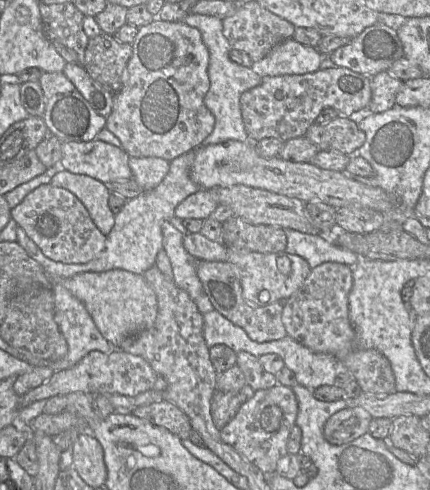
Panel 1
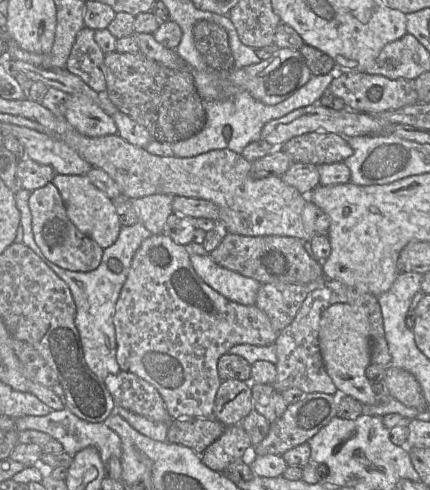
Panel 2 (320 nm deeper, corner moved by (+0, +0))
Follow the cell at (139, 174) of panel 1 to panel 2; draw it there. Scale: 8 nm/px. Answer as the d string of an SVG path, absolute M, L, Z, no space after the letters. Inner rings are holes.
M153 194L130 199L139 222L152 234L165 233L165 224L173 214L172 201L175 196Z

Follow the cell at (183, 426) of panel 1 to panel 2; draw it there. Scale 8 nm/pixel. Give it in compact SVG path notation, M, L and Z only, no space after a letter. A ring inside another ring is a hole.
M178 418L168 425L167 441L181 444L203 454L225 431L226 426L211 418Z

